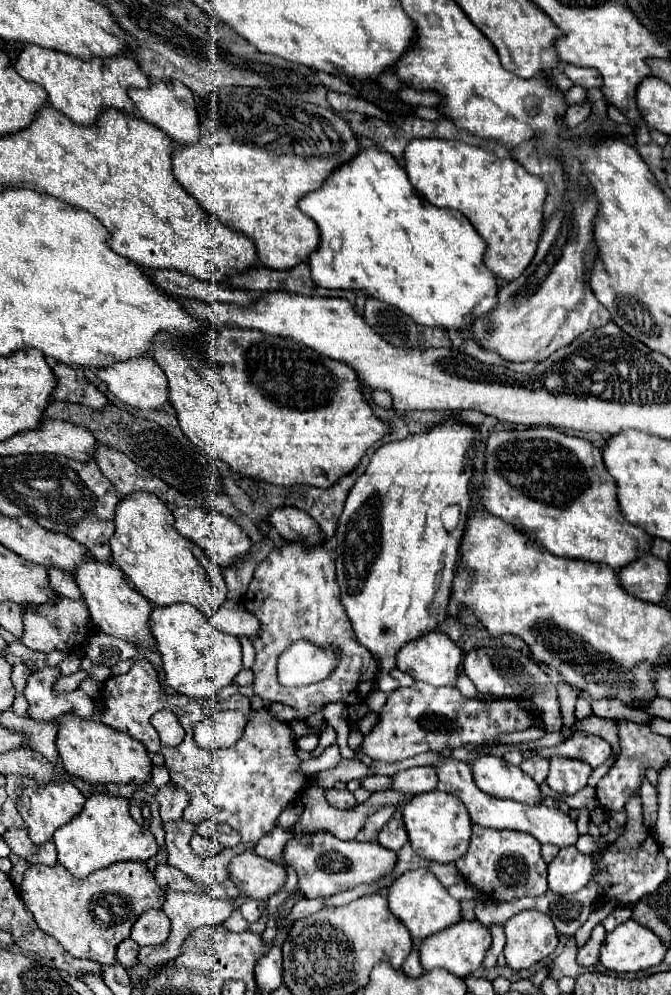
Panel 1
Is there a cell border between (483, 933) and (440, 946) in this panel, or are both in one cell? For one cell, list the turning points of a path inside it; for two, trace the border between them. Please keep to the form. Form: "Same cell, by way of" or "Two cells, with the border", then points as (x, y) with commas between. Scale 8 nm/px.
Same cell, by way of (454, 932)

